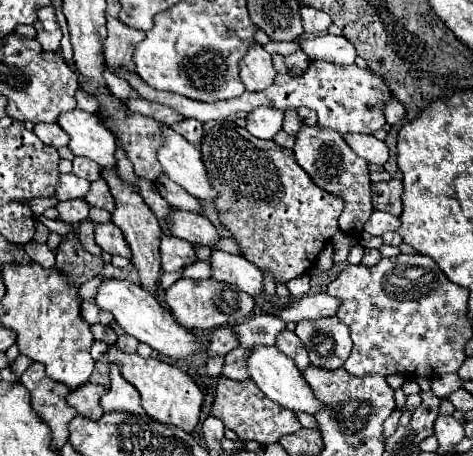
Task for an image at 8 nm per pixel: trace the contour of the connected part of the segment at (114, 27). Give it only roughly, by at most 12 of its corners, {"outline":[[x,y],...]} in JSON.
{"outline":[[107,16],[109,68],[133,68],[133,50],[145,32]]}

